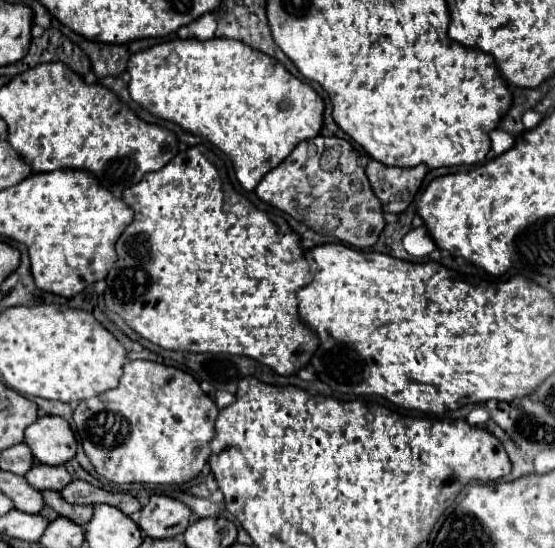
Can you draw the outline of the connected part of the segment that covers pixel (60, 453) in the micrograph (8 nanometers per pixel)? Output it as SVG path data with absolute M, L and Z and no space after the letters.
M40 416L24 430L24 442L40 464L66 464L76 454L76 438L64 418Z

